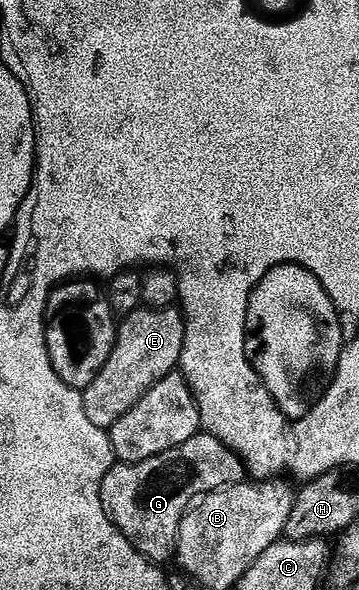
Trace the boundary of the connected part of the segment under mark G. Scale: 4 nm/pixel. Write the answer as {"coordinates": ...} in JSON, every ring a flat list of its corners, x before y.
{"coordinates":[[201,432,186,440,186,444,178,444,178,448,170,448,170,452,162,452,145,462,113,465,112,471,102,480,100,499,112,523,131,540,136,551,157,564,164,564,167,558,171,559,175,555,176,537,189,505,204,494,224,490,227,486,245,481,245,478,246,465,243,458,212,434]]}

